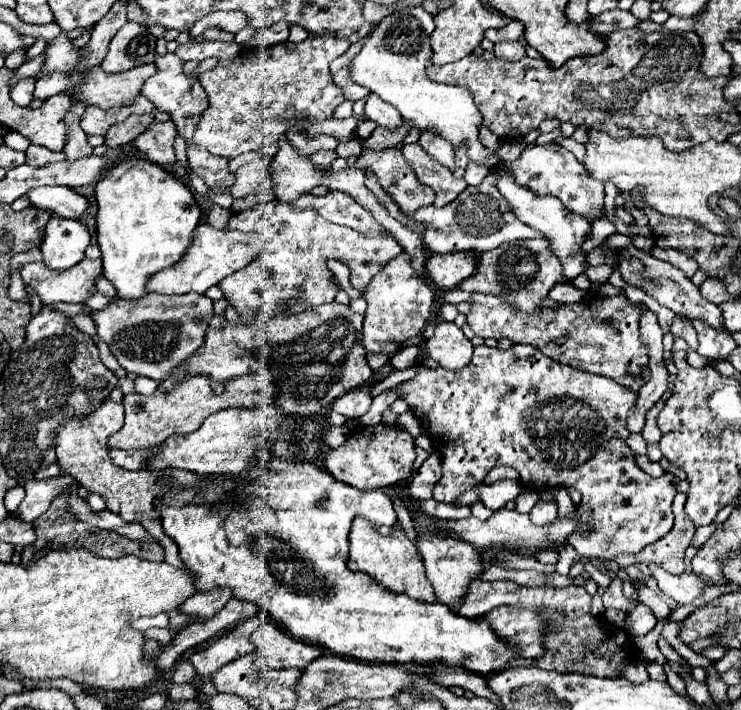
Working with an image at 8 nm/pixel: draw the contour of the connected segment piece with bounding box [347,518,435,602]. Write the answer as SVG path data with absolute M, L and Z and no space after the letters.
M355 518L351 526L349 542L351 542L351 552L349 552L349 562L347 562L349 570L365 572L367 576L371 576L375 582L379 582L383 588L391 592L413 596L419 602L435 602L433 586L429 586L429 580L425 578L421 556L415 544L409 542L403 530L397 530L397 534L391 534L391 536L381 536L377 534L375 526L369 526L367 520Z

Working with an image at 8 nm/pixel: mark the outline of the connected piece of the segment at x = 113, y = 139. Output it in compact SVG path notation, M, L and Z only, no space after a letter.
M129 116L125 122L119 122L115 126L111 126L107 130L107 134L103 136L105 138L105 146L115 150L115 148L121 148L123 144L129 144L133 142L139 134L145 132L145 116Z

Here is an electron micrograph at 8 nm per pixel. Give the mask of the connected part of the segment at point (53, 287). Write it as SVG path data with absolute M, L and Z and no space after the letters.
M83 258L81 264L63 272L51 270L41 262L33 262L23 266L21 278L37 290L43 304L81 304L97 292L95 280L101 276L101 268L101 258Z

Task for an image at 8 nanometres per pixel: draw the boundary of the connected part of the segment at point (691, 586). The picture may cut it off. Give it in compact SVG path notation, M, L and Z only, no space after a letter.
M649 564L649 570L651 570L651 576L657 580L659 590L671 596L677 604L691 604L705 588L705 582L701 582L701 578L697 578L697 574L693 572L671 574L659 564Z

